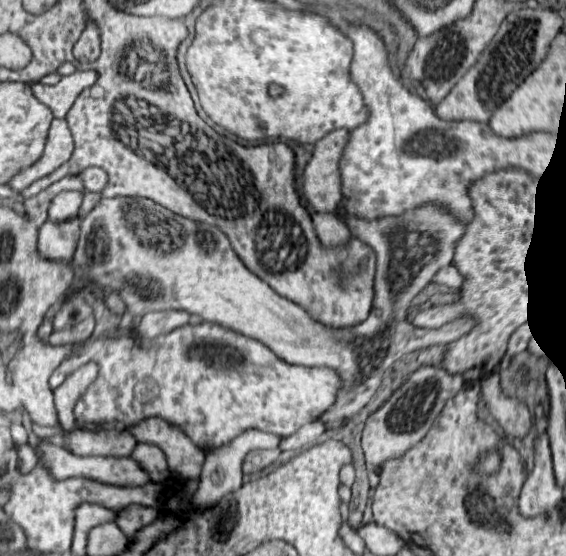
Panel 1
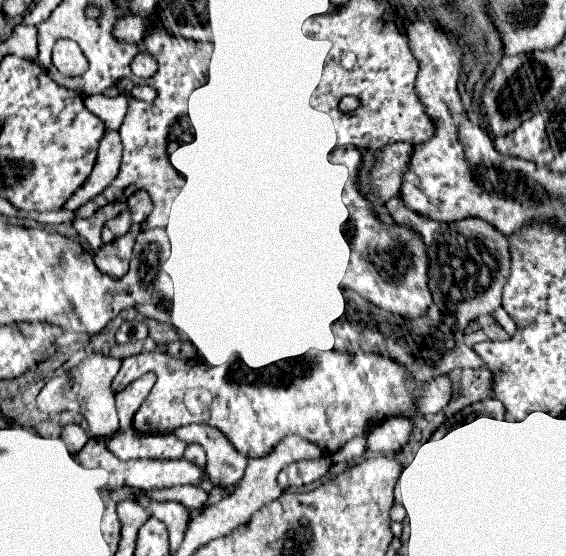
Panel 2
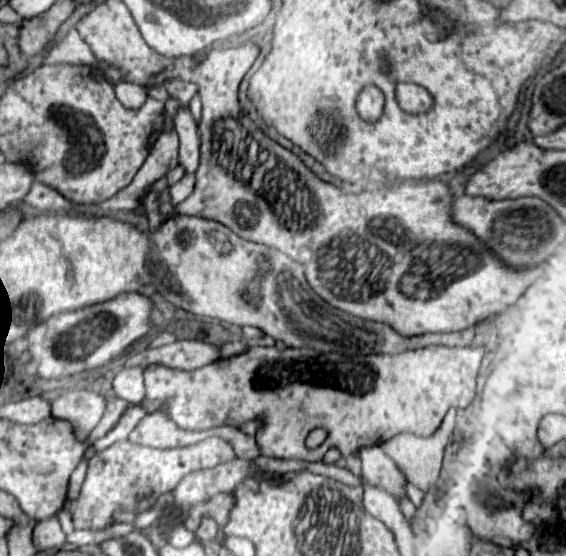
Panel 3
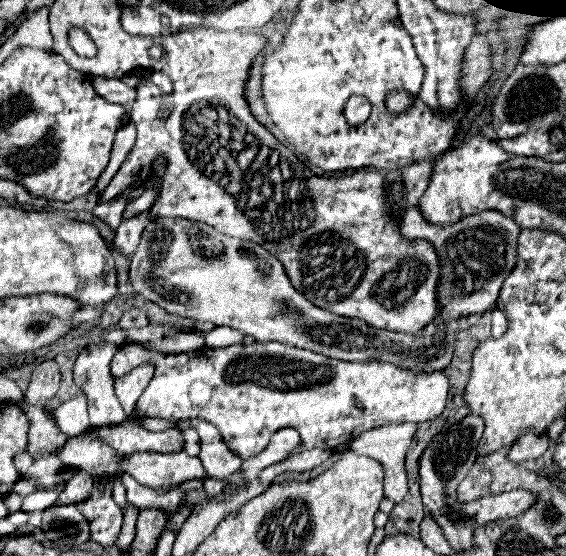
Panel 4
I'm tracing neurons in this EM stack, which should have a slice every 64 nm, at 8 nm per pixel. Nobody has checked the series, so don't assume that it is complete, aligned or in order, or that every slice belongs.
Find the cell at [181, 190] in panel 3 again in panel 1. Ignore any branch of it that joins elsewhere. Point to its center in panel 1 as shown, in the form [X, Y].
[66, 205]

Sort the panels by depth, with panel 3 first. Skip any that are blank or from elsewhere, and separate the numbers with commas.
3, 4, 2, 1

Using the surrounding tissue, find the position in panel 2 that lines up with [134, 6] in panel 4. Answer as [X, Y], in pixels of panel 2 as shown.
[117, 22]

